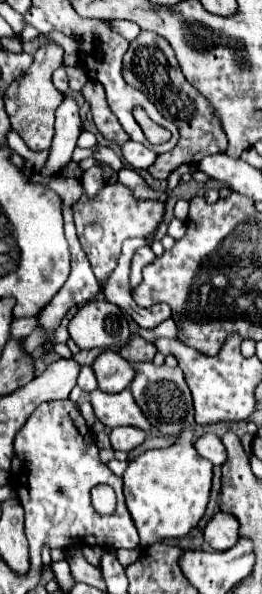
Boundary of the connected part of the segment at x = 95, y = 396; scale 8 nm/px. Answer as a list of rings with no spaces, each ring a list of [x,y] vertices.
[[[95,389],[89,393],[89,401],[91,401],[93,411],[99,417],[99,421],[107,427],[133,425],[133,427],[139,427],[147,433],[151,431],[151,423],[145,419],[141,409],[133,401],[133,395],[129,393],[129,389],[115,393],[115,395]]]

